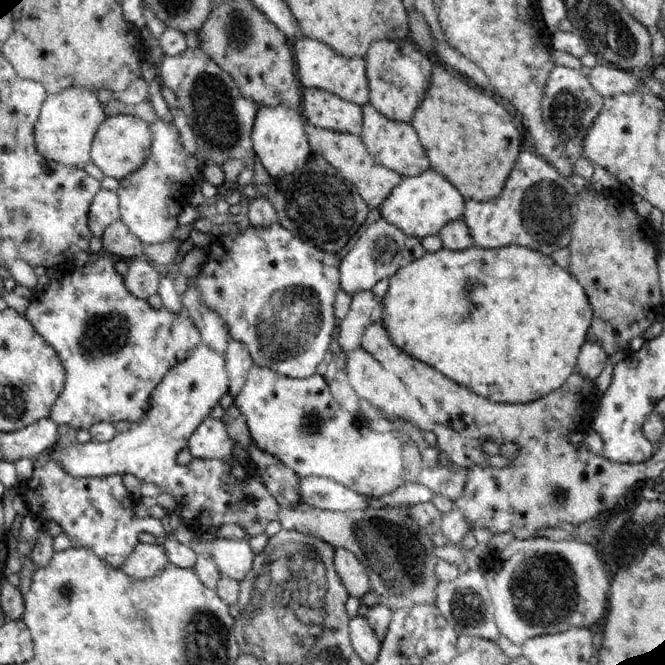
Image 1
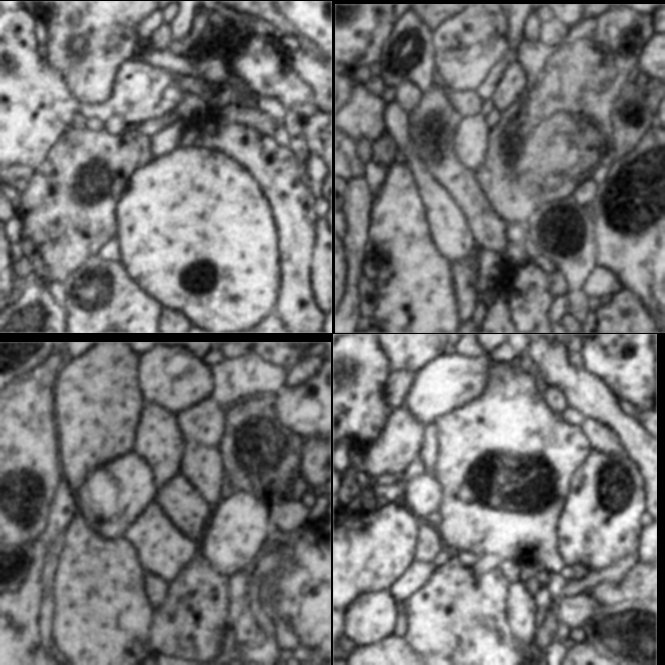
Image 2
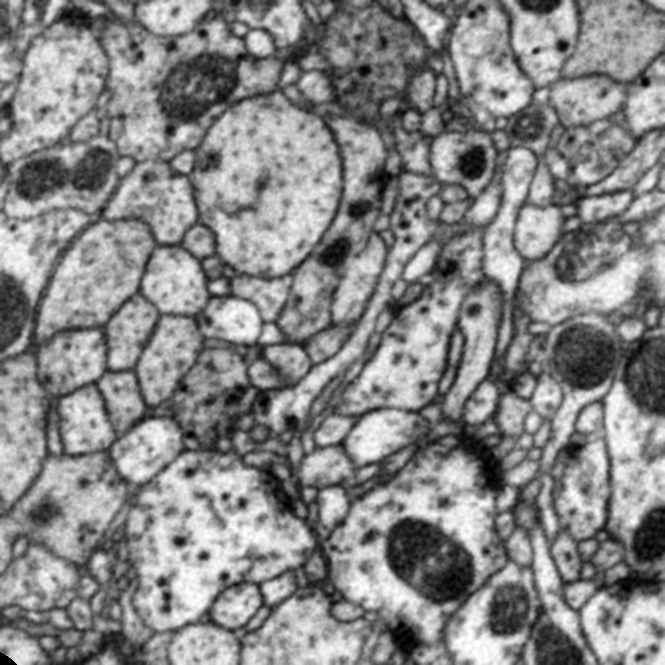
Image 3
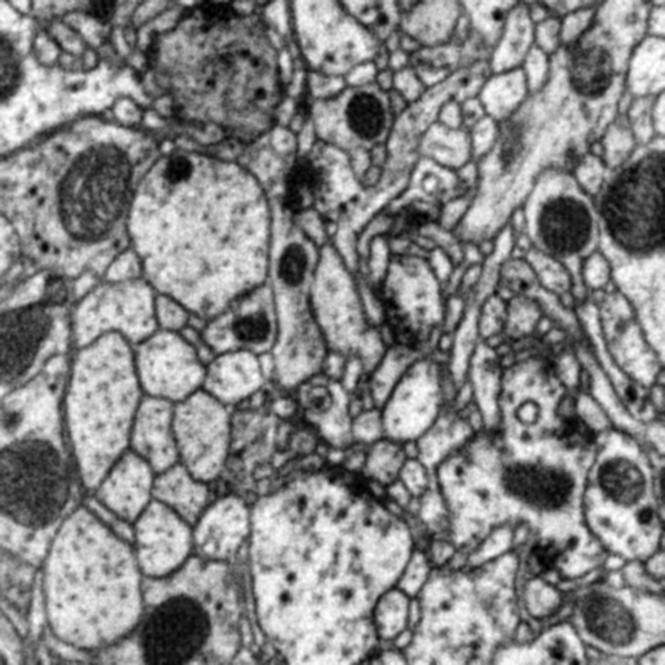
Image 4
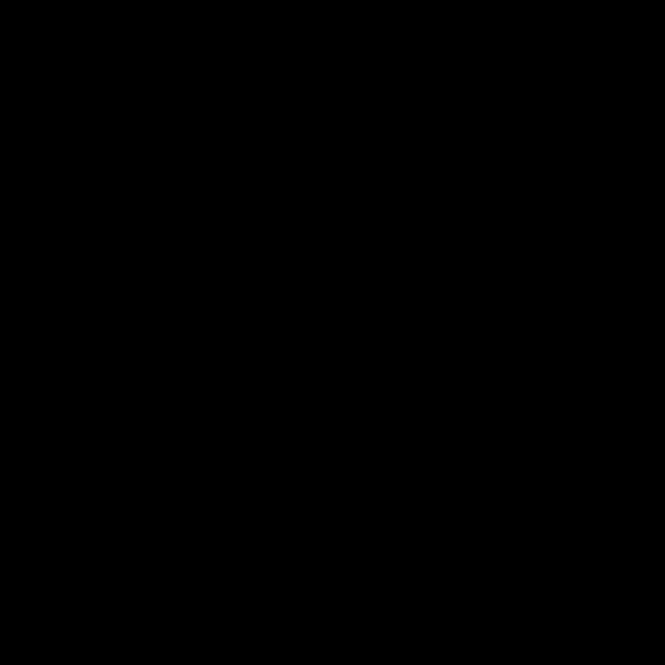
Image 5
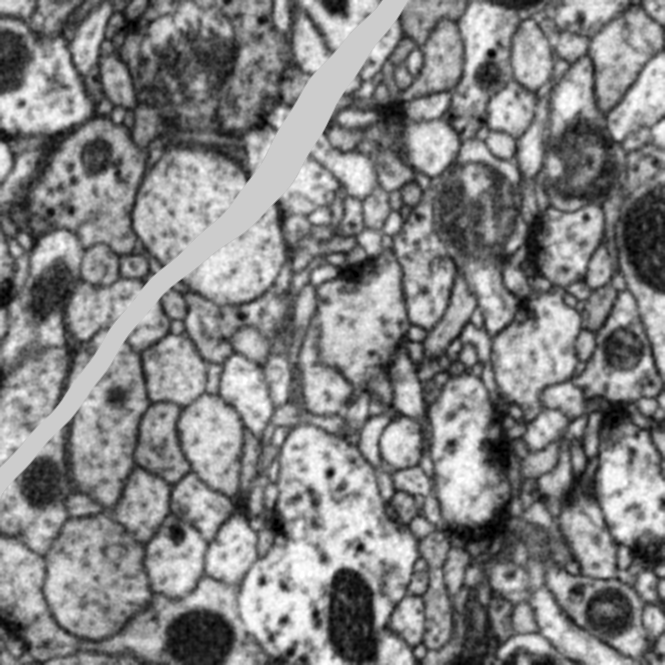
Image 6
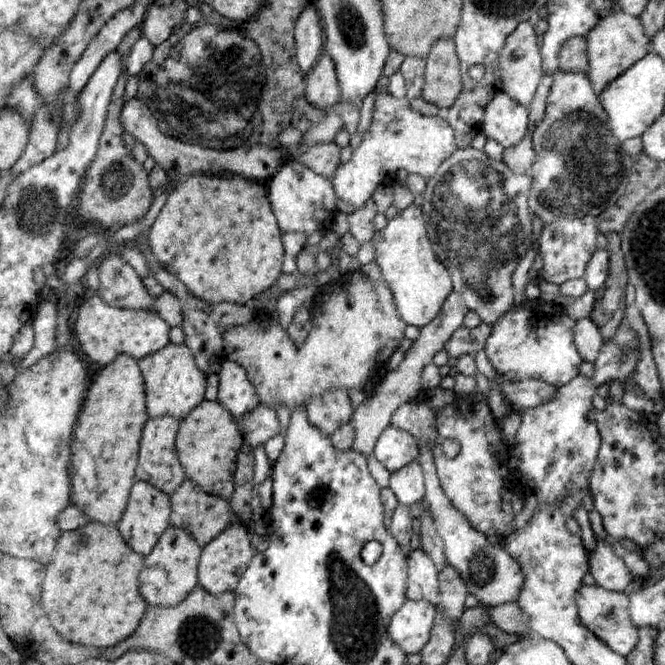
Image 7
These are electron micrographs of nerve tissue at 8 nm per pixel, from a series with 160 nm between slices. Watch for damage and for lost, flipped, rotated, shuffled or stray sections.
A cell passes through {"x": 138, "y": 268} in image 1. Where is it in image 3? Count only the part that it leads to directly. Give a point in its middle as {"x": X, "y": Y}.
{"x": 333, "y": 508}

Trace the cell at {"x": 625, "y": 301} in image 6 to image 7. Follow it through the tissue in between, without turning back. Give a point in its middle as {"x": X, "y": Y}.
{"x": 558, "y": 444}

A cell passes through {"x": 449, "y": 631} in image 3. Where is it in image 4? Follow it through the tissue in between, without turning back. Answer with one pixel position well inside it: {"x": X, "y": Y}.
{"x": 621, "y": 510}

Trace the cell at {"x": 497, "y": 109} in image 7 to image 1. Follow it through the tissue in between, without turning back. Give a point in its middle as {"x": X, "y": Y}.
{"x": 365, "y": 645}

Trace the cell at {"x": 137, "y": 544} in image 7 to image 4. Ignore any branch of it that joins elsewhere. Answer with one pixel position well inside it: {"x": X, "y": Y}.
{"x": 126, "y": 491}

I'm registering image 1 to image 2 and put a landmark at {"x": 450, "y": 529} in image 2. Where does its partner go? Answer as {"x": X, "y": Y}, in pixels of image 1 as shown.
{"x": 109, "y": 267}

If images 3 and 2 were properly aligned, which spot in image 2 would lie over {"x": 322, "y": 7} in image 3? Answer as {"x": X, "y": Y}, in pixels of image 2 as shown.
{"x": 160, "y": 57}

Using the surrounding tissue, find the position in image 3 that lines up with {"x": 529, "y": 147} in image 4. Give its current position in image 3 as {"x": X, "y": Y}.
{"x": 595, "y": 270}

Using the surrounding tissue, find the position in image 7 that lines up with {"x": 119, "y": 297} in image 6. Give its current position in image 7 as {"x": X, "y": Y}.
{"x": 133, "y": 320}

